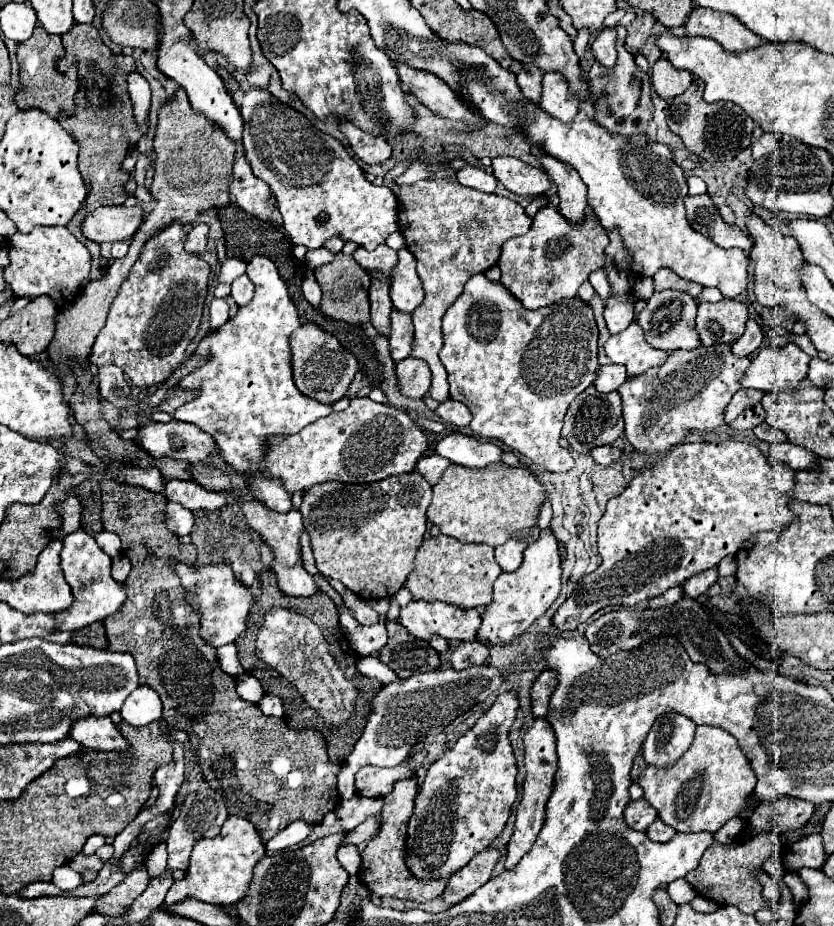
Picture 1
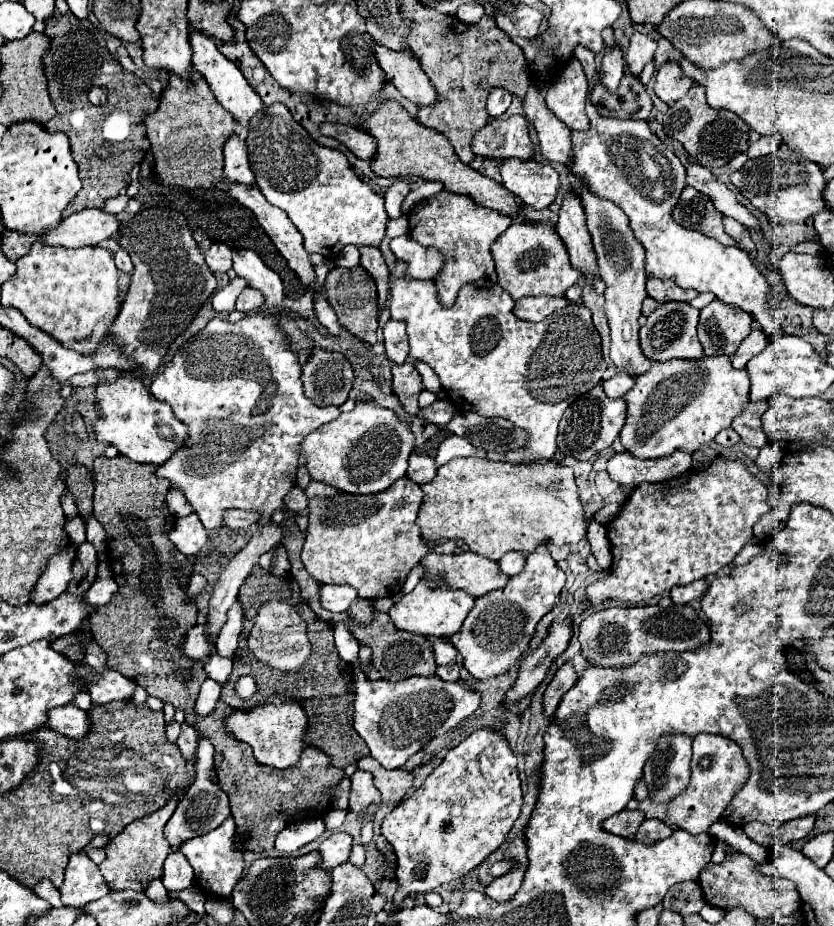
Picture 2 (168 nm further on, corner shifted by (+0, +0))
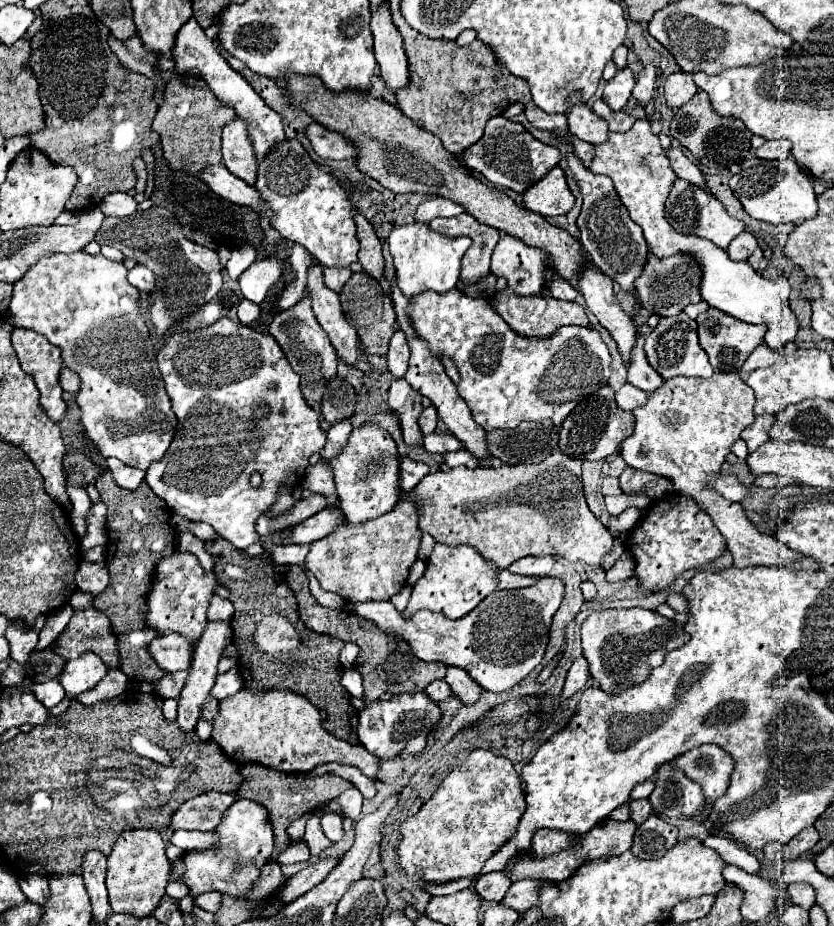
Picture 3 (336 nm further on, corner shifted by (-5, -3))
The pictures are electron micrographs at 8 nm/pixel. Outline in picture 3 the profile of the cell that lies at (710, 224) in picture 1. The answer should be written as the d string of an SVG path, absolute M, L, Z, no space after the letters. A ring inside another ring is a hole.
M675 178L673 186L671 186L671 192L669 192L669 198L665 202L665 218L669 220L669 224L681 232L681 234L693 234L693 236L701 236L701 238L707 238L711 240L715 246L719 248L727 248L729 242L743 232L745 224L741 220L735 220L727 214L725 206L715 198L711 196L707 190L699 188L699 186L693 186L681 178Z

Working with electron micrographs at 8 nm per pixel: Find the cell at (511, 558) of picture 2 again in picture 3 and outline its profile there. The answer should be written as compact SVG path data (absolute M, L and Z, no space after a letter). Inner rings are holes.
M527 556L509 566L509 572L513 574L525 574L525 576L547 576L555 564L553 556Z

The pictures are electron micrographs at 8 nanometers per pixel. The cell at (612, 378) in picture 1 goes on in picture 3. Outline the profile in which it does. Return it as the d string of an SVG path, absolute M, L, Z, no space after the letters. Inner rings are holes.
M625 384L617 394L615 394L615 400L617 400L617 406L621 410L629 410L633 412L635 408L643 406L647 402L647 394L643 390L637 390L635 386L631 384Z

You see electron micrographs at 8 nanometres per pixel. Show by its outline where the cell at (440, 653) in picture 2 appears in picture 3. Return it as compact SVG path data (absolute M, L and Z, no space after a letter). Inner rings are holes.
M449 666L445 682L449 684L451 694L455 698L459 698L463 704L475 704L481 698L483 688L477 686L477 682L473 682L473 678L465 670L461 670L461 668Z

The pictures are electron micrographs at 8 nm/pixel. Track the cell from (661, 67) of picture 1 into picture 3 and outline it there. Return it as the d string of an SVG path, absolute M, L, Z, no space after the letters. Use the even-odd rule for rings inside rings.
M675 72L665 80L665 100L669 108L681 108L693 98L695 92L697 86L693 82L693 76L687 72Z

